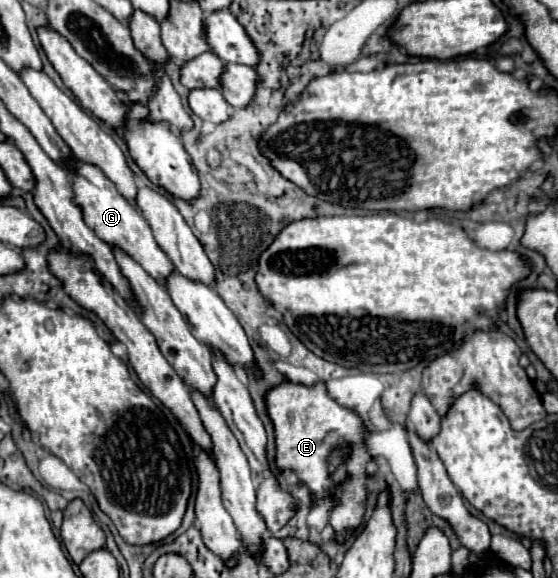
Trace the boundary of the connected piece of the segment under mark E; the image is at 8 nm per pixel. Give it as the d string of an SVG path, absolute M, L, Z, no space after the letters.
M285 381L277 387L273 387L267 397L267 411L269 417L275 425L275 435L277 435L277 467L279 469L293 469L301 483L305 483L311 491L311 499L325 497L329 489L333 487L331 475L327 471L327 455L343 445L351 445L351 455L347 457L347 469L349 469L349 479L341 485L341 503L333 509L329 525L335 529L335 539L345 541L351 537L353 529L357 529L363 521L365 515L365 501L367 501L367 489L365 489L365 479L367 471L365 465L371 463L371 457L365 453L365 433L363 433L363 419L355 415L353 411L341 407L335 403L327 391L325 385L319 383L315 387L305 387L297 385L291 381Z

